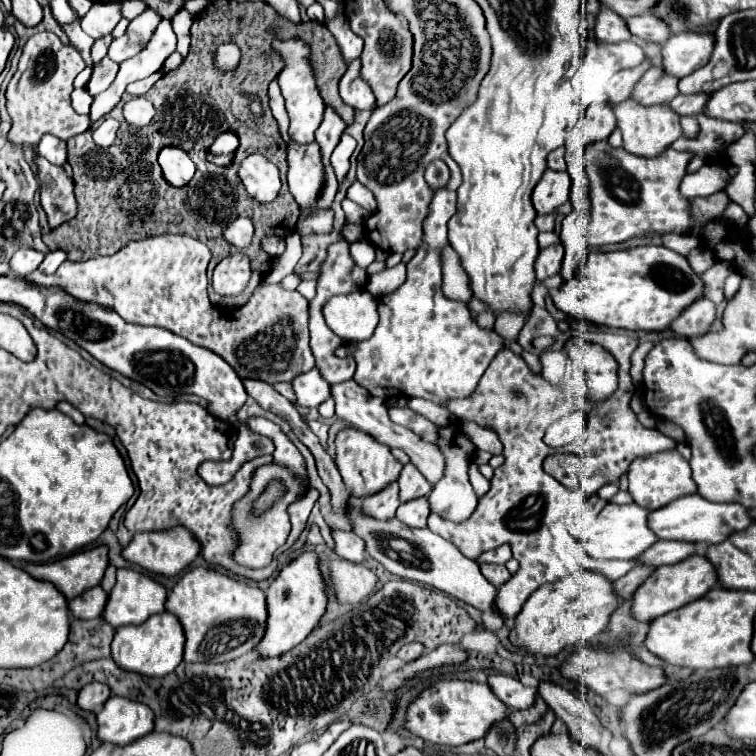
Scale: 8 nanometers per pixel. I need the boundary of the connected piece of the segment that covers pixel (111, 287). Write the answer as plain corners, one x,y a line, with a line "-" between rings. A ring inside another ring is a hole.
155,236
147,240
129,242
125,248
115,252
113,256
97,256
81,262
65,260
55,274
47,276
39,270
31,272
25,280
35,280
45,286
63,286
71,296
83,302
95,302
105,308
113,308
123,320
145,326
159,326
177,336
187,338
189,342
209,348
221,358
225,358
239,378
255,378
267,384
289,382
295,376
311,370
315,366
313,354
309,352
309,300
301,296
297,290
285,290
281,284
259,286
249,302
241,308
215,308
207,296
207,264
211,260
211,252
205,244
191,236

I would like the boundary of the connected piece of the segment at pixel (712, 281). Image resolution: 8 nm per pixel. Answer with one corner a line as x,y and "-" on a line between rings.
717,260
705,274
701,274
701,278
705,280
705,296
709,300
713,300
715,304
723,302
725,300
725,294
723,294
723,284
725,284
725,278
733,272
733,266
729,262
723,262
723,260

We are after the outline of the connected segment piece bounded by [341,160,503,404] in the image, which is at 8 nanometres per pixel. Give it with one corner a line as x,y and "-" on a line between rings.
435,160
429,164
425,172
425,180
429,188
433,188
433,200
429,204
429,212
425,216
423,224
423,244
419,246
417,254
411,258
407,264
407,280
401,284
391,294
385,294
379,298
379,324
369,340
363,342
351,342
343,346
343,356
353,356
357,362
355,370
355,380
365,386
371,394
377,396
391,396
391,394
405,394
405,396
419,396
425,400
433,400
437,404
443,404
449,398
463,398
469,396
483,372
487,370
489,362
497,354
497,348
503,346
503,338
495,330
481,328
469,314
467,304
455,302
445,298
443,288
441,288
441,256
443,248
449,246
449,236
447,236
447,222
455,214
457,206
457,192
447,190
449,182
449,166
441,160

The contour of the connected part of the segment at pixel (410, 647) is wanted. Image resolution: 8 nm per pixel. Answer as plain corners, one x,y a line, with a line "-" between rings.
413,642
413,644
405,644
405,646
397,652
397,656
399,656
403,662
411,662
411,660
419,658
421,652
423,652
423,644
421,644
421,642

